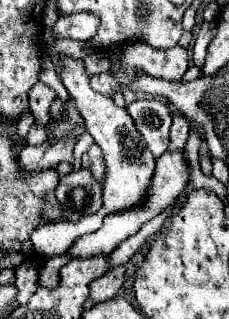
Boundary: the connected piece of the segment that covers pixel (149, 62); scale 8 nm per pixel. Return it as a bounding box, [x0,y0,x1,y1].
[121,42,189,80]

